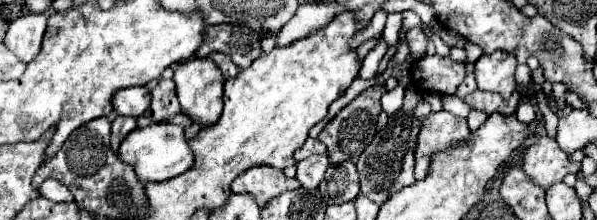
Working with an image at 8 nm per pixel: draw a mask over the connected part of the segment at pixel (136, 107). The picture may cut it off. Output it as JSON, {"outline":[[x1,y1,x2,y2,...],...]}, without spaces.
{"outline":[[146,87,122,89,114,95,114,111,128,117,140,117,150,107,150,91]]}

